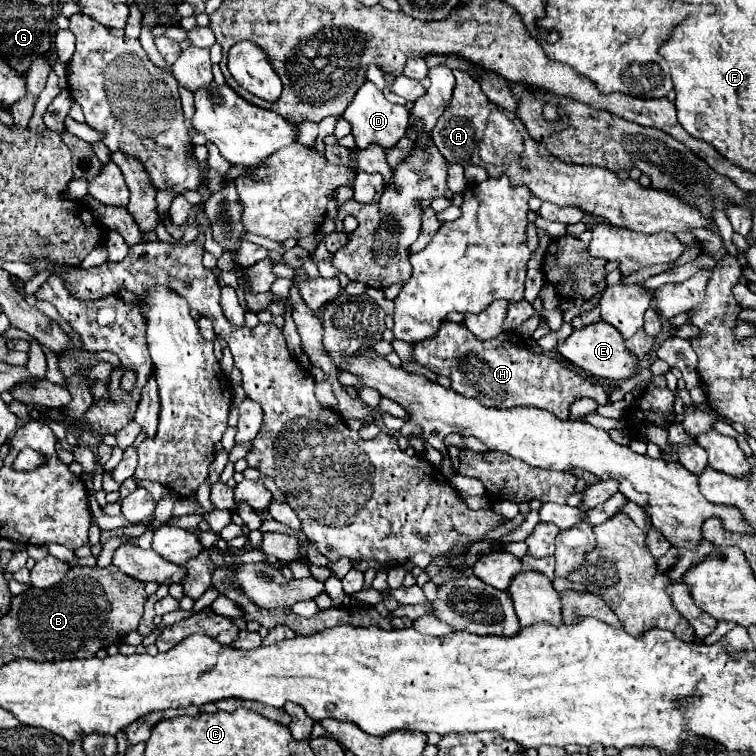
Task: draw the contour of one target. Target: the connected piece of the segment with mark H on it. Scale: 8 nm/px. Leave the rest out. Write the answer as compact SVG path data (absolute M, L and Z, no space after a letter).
M444 321L436 337L414 345L412 357L416 363L424 365L436 375L450 377L454 391L460 391L466 397L474 397L486 407L544 407L558 419L568 419L570 405L576 399L590 397L600 405L608 399L602 387L580 377L560 361L528 349L524 339L516 333L502 333L496 339L478 341L464 327L464 323Z

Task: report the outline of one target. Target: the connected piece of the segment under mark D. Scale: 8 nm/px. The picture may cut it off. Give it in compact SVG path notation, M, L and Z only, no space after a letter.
M372 81L362 83L362 87L356 91L352 103L346 107L342 117L352 123L352 133L356 137L358 147L368 147L368 143L380 143L384 149L394 147L396 141L406 135L408 127L408 107L390 103Z

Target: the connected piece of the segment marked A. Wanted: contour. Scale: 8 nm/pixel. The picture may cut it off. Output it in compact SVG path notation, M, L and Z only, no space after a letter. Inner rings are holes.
M454 69L456 87L450 105L440 115L436 127L432 129L430 137L440 153L446 157L448 163L460 165L480 165L480 167L500 167L500 175L508 175L512 185L526 185L536 197L542 201L566 207L576 205L586 213L598 215L606 219L610 225L626 227L632 231L642 233L676 233L686 231L688 227L706 227L706 221L696 209L688 207L680 199L656 191L652 187L644 189L638 181L626 179L620 181L612 171L600 167L586 167L586 165L568 165L554 157L543 144L530 139L521 121L514 115L502 111L502 119L496 123L496 131L486 131L490 125L490 115L494 113L496 105L488 101L482 93L480 85L464 71ZM526 163L527 168L523 168Z

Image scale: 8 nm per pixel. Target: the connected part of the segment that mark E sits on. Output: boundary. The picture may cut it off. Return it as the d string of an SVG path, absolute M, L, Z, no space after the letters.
M604 321L586 325L582 329L572 329L572 333L562 343L556 345L556 351L570 363L578 365L580 369L584 369L596 377L608 379L608 381L616 381L616 383L626 381L636 371L634 357L632 357L632 353L626 351L622 335L610 323L604 323Z

